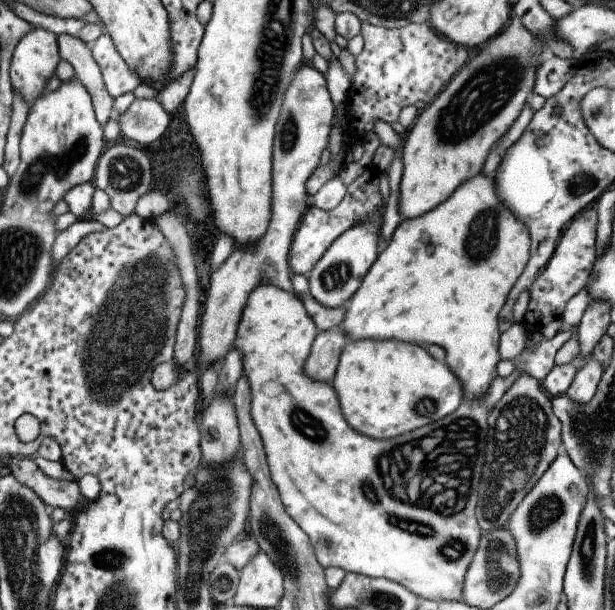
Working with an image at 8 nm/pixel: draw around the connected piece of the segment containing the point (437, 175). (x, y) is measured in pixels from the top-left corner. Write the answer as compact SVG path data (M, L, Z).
M510 17L508 25L486 43L464 67L462 71L454 73L454 77L448 81L448 85L436 95L436 99L424 107L424 111L416 117L416 123L412 129L402 137L404 143L400 147L402 157L402 181L400 181L400 199L398 207L404 219L416 219L434 207L438 207L442 201L450 197L450 193L466 179L478 175L492 151L492 147L498 143L498 139L512 127L512 123L518 119L520 111L528 105L536 71L544 61L544 47L530 35L530 31L520 23L520 19Z

